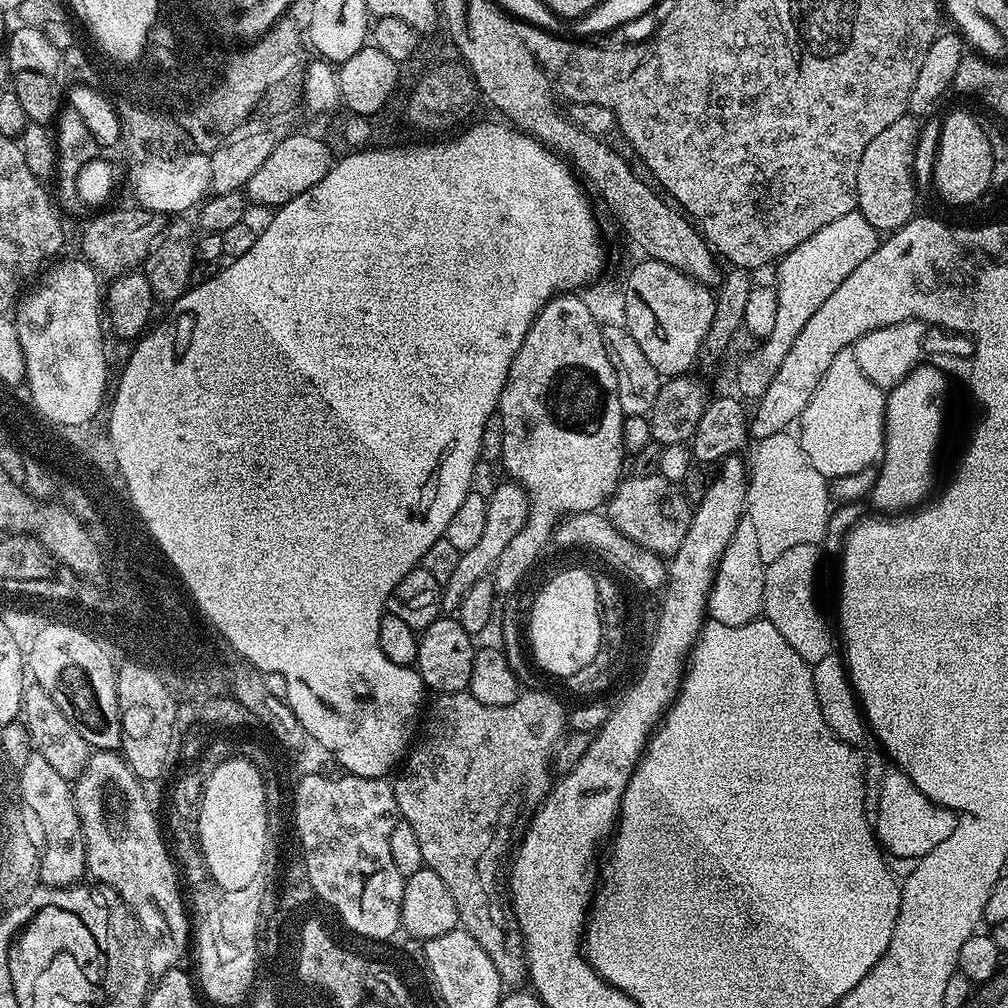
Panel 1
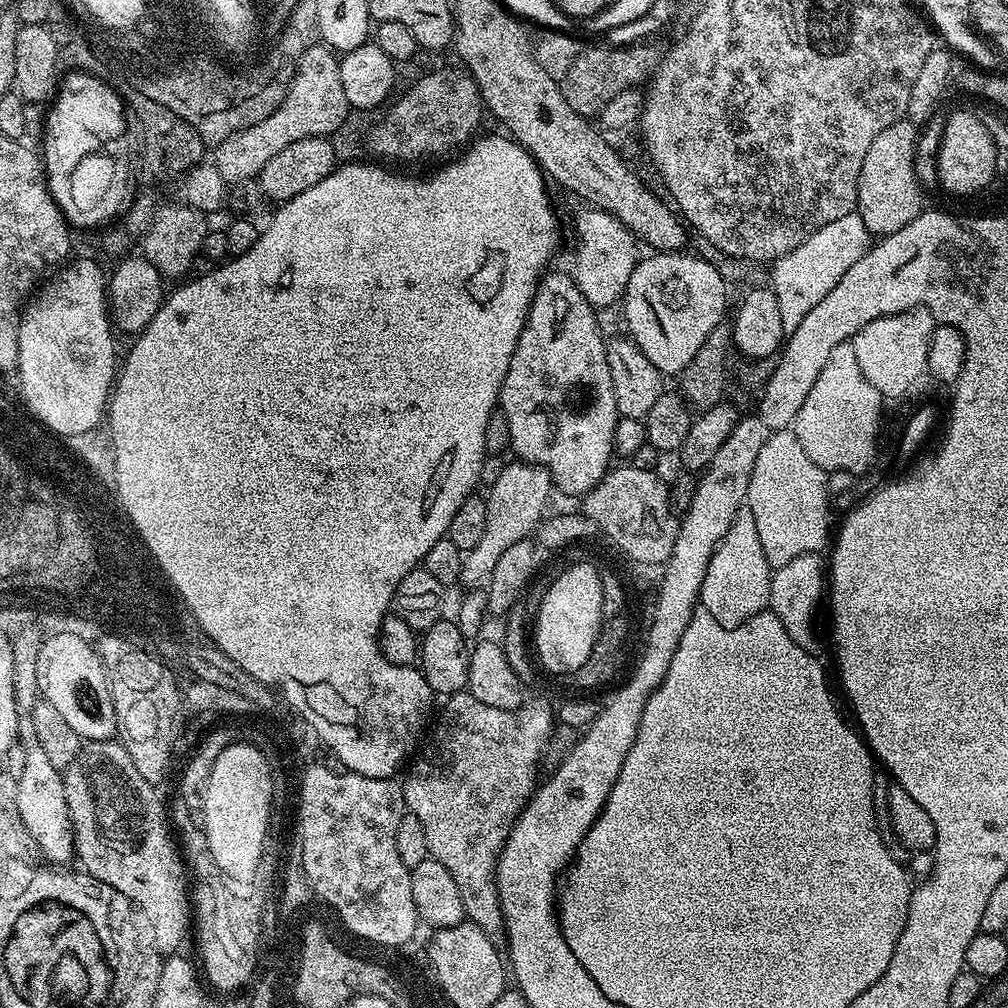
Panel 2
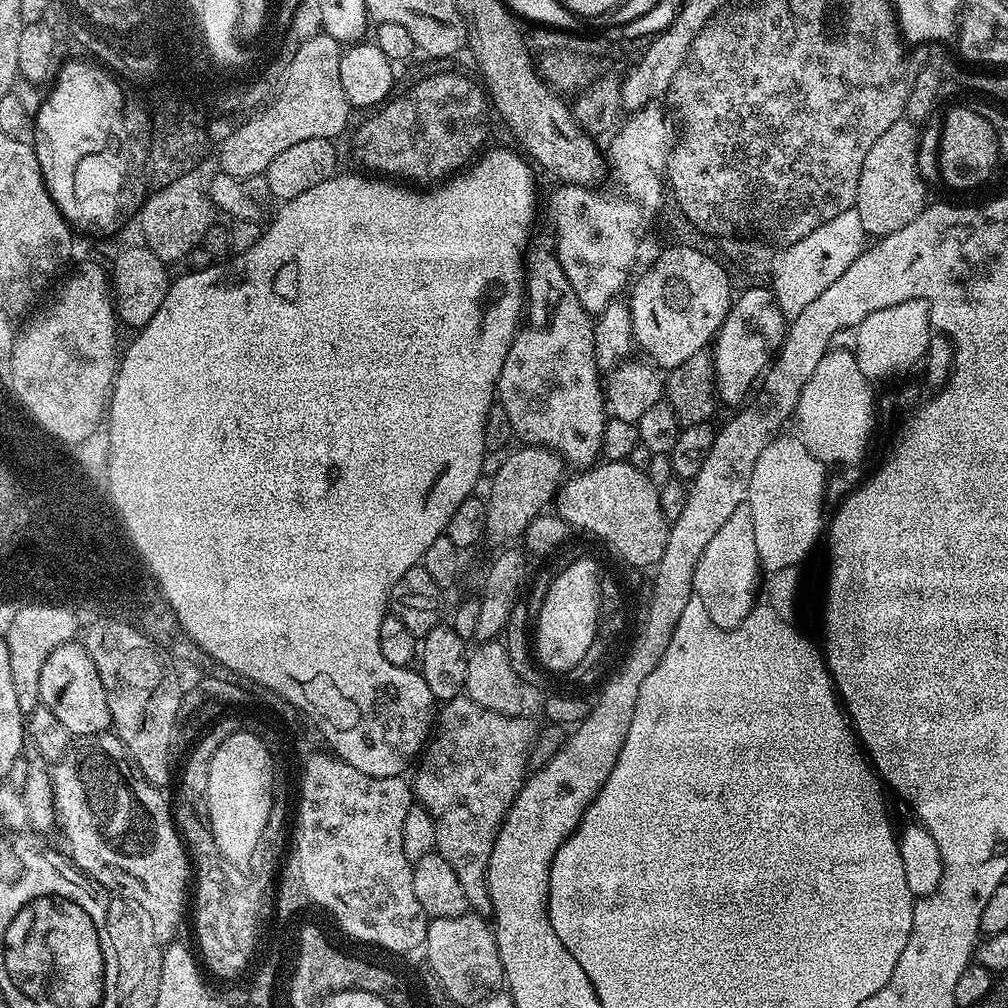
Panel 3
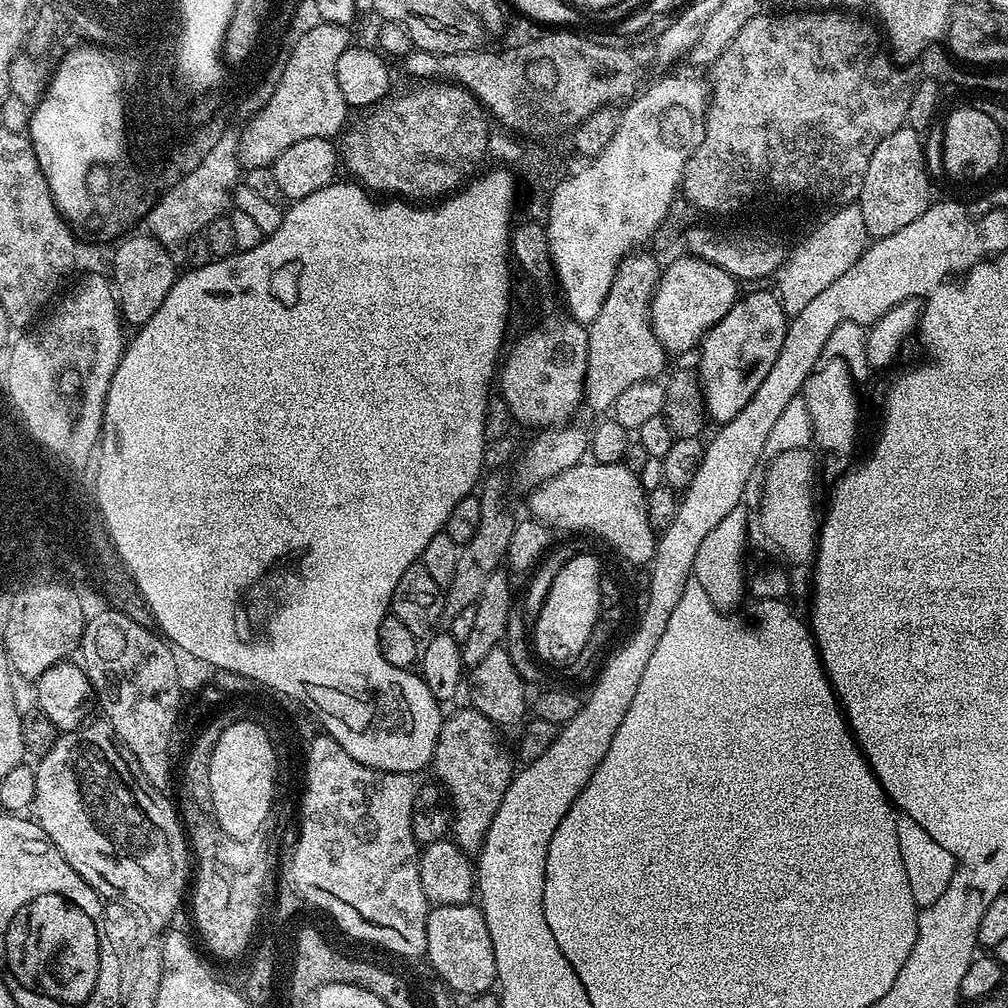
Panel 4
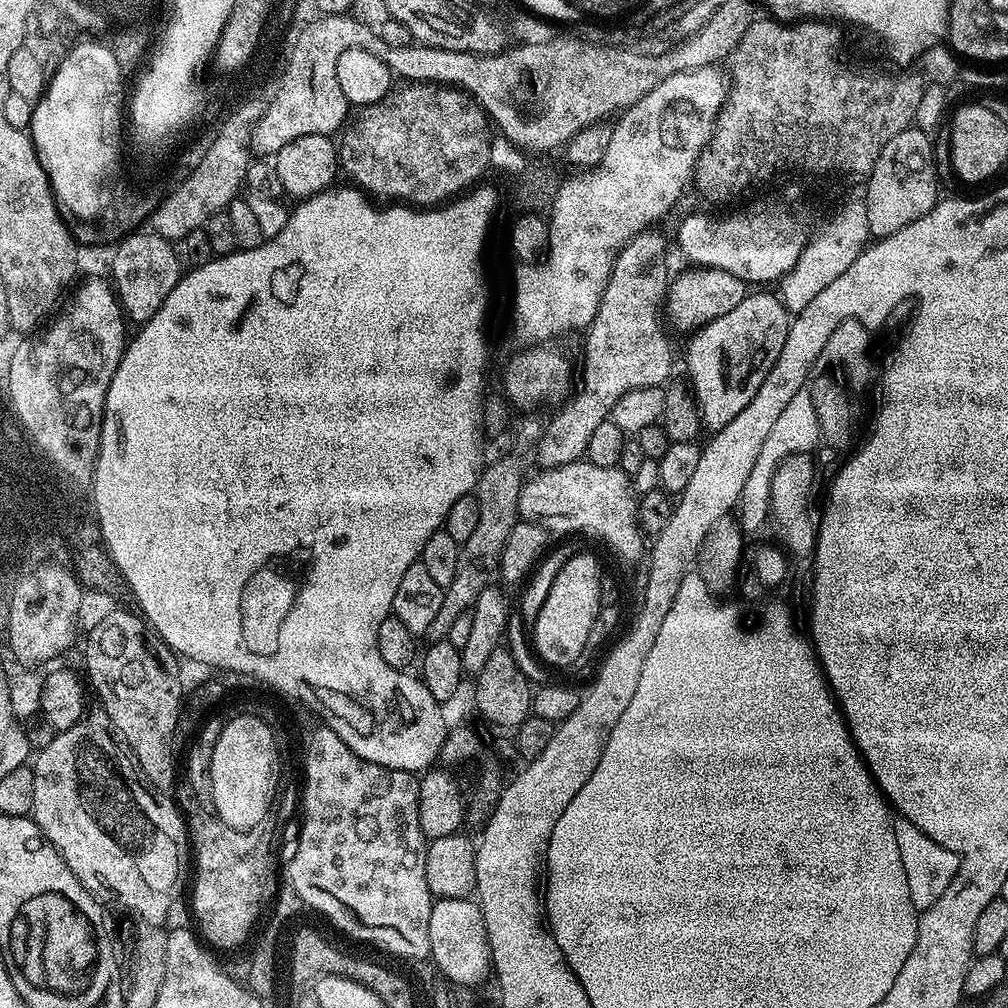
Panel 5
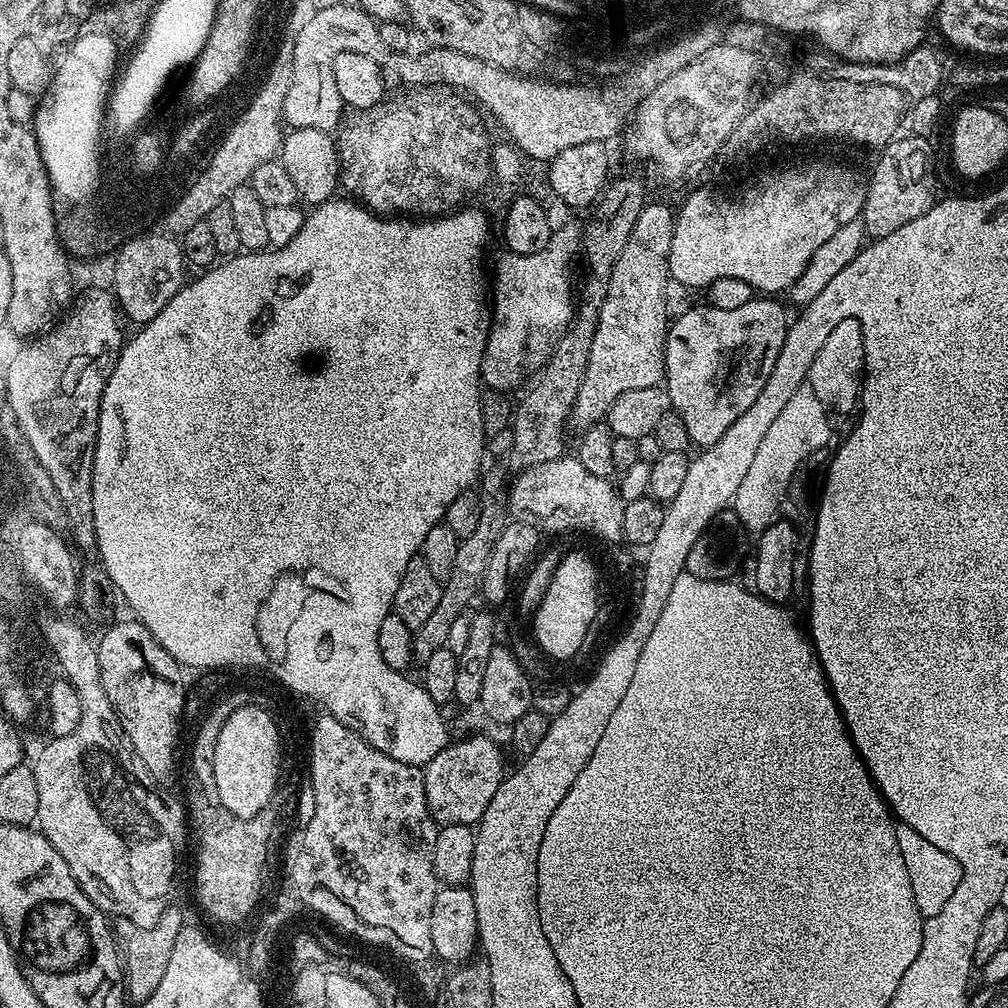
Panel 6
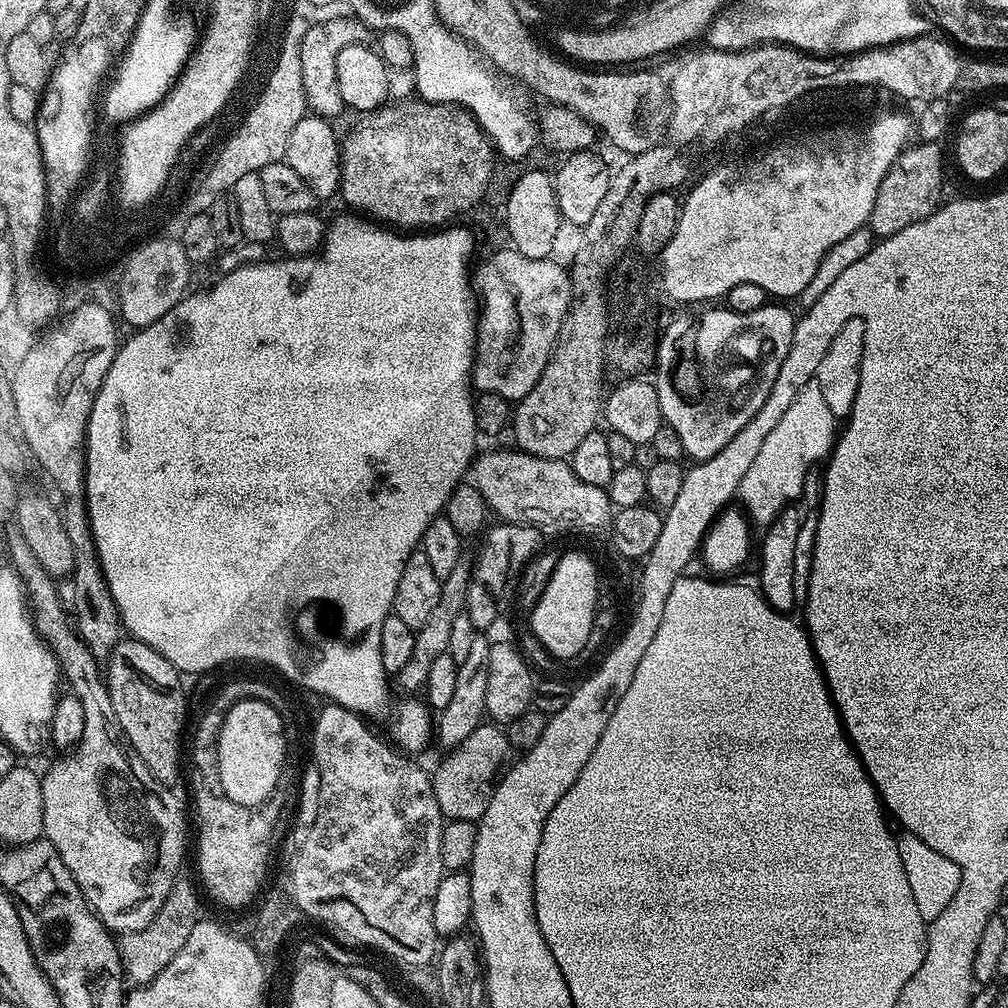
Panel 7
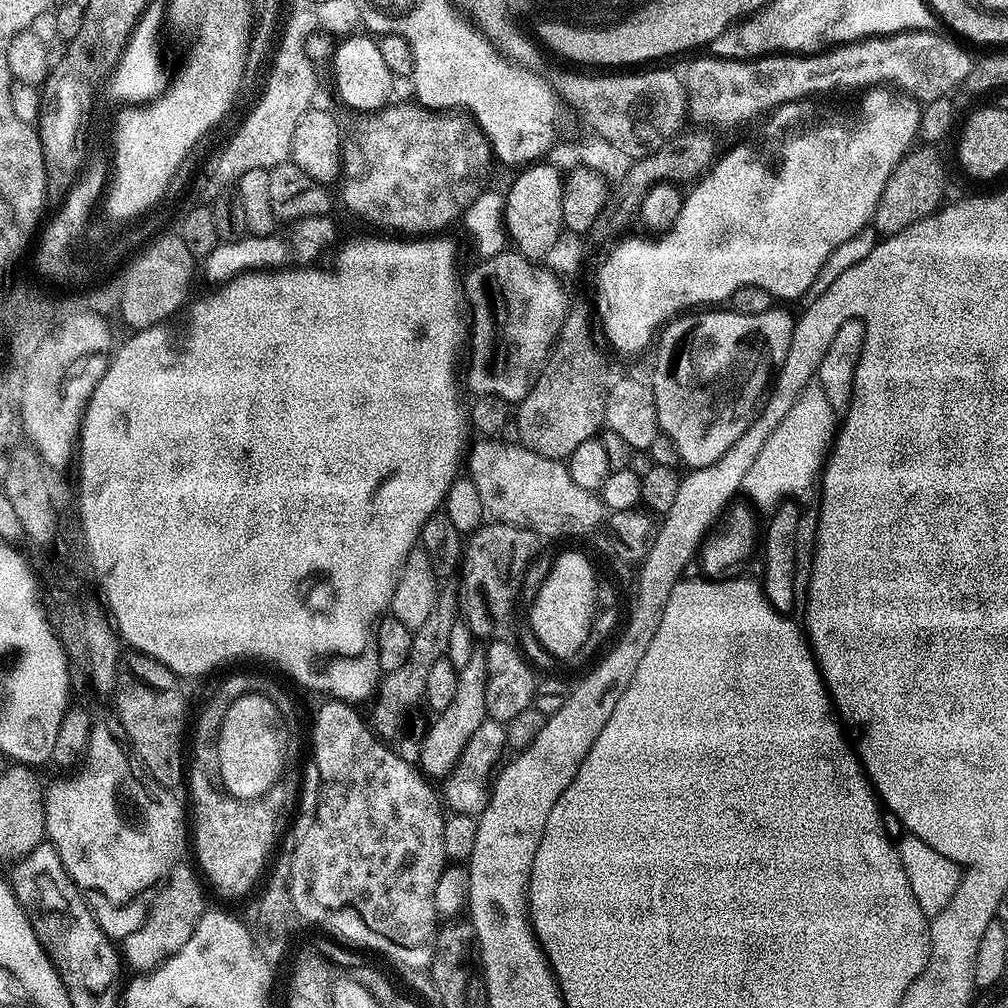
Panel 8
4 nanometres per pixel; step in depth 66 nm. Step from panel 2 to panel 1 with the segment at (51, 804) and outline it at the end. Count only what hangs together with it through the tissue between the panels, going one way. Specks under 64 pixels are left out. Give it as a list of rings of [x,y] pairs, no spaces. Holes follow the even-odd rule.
[[[33,751],[29,760],[22,767],[20,782],[24,785],[24,794],[42,822],[45,834],[45,852],[41,862],[40,883],[45,888],[71,888],[85,879],[88,863],[86,862],[86,842],[82,822],[76,809],[76,793],[73,785],[58,774],[46,762],[38,751]]]

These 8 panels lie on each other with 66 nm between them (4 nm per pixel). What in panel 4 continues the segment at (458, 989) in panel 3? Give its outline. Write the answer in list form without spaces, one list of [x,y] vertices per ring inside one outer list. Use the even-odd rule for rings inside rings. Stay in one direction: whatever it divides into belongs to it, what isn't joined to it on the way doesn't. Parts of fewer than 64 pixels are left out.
[[[475,903],[435,905],[428,914],[426,942],[426,960],[432,963],[436,976],[453,993],[461,992],[464,998],[475,998],[493,991],[498,980],[494,946],[490,942],[490,930],[486,930],[486,918]]]

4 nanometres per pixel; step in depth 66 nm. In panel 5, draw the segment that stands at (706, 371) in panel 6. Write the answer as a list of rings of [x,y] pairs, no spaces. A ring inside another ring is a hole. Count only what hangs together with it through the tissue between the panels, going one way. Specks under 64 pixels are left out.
[[[768,290],[753,291],[730,314],[722,314],[722,318],[714,318],[708,324],[702,324],[691,333],[688,340],[688,353],[684,360],[688,363],[688,380],[690,395],[700,412],[701,425],[709,433],[722,430],[746,410],[750,398],[758,394],[758,386],[770,374],[770,366],[778,362],[778,354],[782,354],[782,346],[786,346],[786,334],[790,323],[790,313],[784,309],[784,301],[779,295],[768,293]]]

